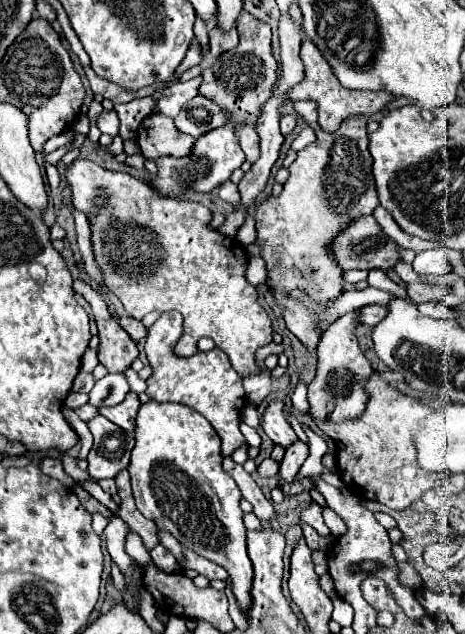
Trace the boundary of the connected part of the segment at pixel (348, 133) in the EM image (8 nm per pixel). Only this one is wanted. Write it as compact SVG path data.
M297 101L293 105L295 111L315 129L317 141L297 153L281 195L257 203L255 221L257 243L263 249L261 257L269 269L267 283L273 289L279 307L283 307L287 329L303 345L315 349L319 343L315 319L301 301L289 297L289 291L301 287L319 303L331 301L343 291L343 271L331 259L327 245L343 227L347 227L351 219L357 219L359 215L371 215L379 199L371 179L367 119L345 119L337 131L327 133L317 125L315 103Z

